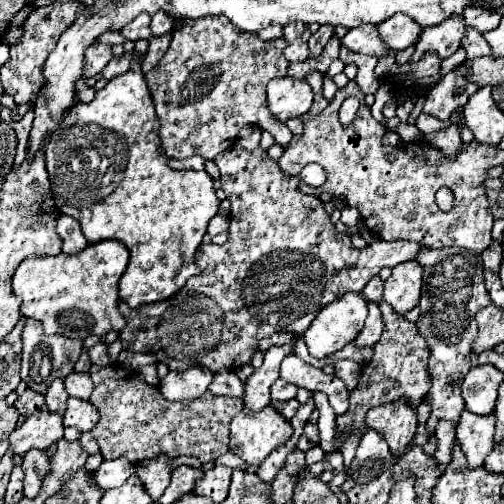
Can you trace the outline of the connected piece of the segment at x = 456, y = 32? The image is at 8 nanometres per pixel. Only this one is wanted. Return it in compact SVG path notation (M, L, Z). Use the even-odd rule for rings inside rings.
M451 16L451 20L443 20L443 24L437 24L435 28L423 28L415 44L413 60L423 56L425 50L437 52L441 58L449 58L461 46L463 32L463 16Z

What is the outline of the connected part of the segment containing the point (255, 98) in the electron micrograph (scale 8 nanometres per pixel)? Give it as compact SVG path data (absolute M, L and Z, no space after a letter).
M203 16L203 20L183 20L175 26L173 42L165 52L165 64L159 64L145 74L157 118L161 122L159 138L163 140L165 154L169 158L189 158L201 154L205 160L213 160L219 152L231 148L237 142L237 134L243 126L259 126L275 136L275 142L287 146L291 132L285 124L271 122L271 112L267 104L265 88L275 76L285 76L287 60L283 58L283 48L287 40L277 38L263 42L253 32L243 32L235 28L227 16Z

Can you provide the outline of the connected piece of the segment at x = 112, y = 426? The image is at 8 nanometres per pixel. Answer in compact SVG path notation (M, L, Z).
M93 364L89 376L95 384L89 402L99 412L99 422L91 434L97 440L105 460L123 456L131 464L137 464L157 456L195 456L201 464L207 464L229 450L229 422L243 410L241 398L213 396L211 392L205 392L197 400L169 402L163 398L159 388L147 384L139 376L121 378L119 366Z

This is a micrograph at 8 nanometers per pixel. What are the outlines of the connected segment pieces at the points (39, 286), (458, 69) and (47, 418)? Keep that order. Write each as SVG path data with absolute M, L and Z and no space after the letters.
M115 240L89 244L83 252L67 256L29 256L19 264L13 276L13 292L23 300L21 314L39 320L43 332L85 340L87 336L103 338L107 332L121 332L125 320L117 310L117 282L129 262L129 250Z
M459 64L449 74L445 74L435 88L429 90L421 112L445 122L449 120L451 112L463 108L469 96L477 90L479 86L467 78L467 64Z
M41 410L29 416L23 424L15 426L9 434L9 448L13 454L23 456L33 448L45 450L59 438L63 438L63 418L49 410Z

